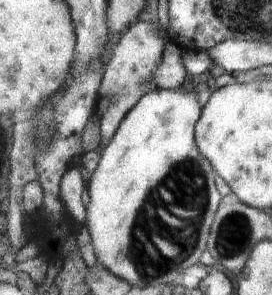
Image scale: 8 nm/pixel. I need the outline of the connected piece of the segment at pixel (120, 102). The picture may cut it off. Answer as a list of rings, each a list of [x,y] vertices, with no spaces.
[[[139,21],[130,26],[114,45],[111,59],[105,64],[104,81],[100,87],[98,99],[103,100],[107,95],[114,95],[115,103],[106,114],[100,118],[102,148],[111,145],[119,130],[123,127],[128,115],[143,101],[143,98],[156,87],[153,85],[155,72],[163,61],[167,49],[167,41],[159,35],[154,23]]]

